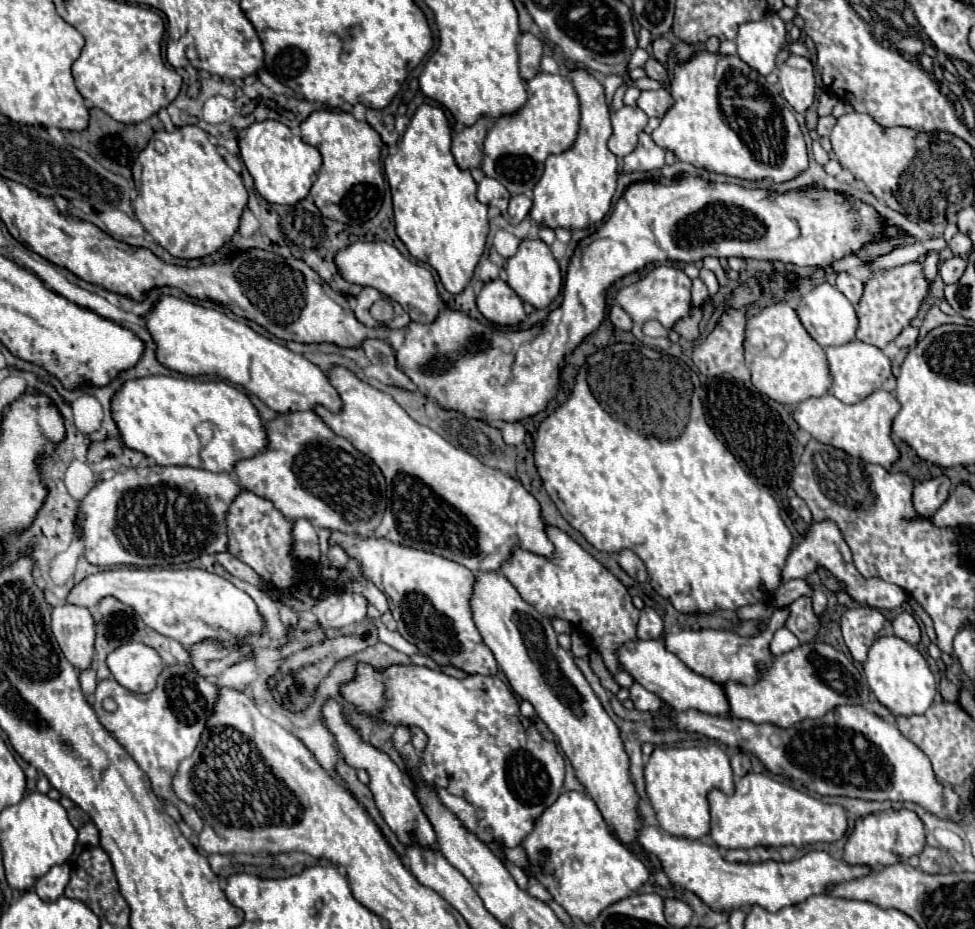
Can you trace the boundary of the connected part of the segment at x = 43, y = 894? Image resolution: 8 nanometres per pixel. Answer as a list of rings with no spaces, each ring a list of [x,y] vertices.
[[[68,863],[54,865],[46,875],[42,875],[36,881],[34,889],[36,889],[36,893],[38,893],[40,899],[44,899],[44,901],[56,901],[58,897],[64,895],[68,879],[70,879],[70,865]]]

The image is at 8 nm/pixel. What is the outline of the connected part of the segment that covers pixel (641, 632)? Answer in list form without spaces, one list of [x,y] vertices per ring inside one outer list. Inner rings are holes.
[[[644,607],[640,611],[640,621],[638,621],[638,639],[658,639],[662,637],[662,619],[652,607]]]

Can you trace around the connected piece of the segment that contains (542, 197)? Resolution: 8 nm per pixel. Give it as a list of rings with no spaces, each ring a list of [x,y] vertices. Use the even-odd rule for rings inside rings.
[[[584,67],[566,75],[572,79],[580,99],[580,111],[582,111],[580,131],[572,149],[558,155],[550,155],[546,159],[544,175],[534,187],[534,197],[532,197],[534,205],[528,217],[538,227],[550,227],[550,229],[562,227],[568,231],[578,231],[578,229],[588,229],[590,225],[602,221],[604,215],[608,213],[612,195],[616,191],[618,163],[616,163],[616,155],[606,147],[608,137],[612,135],[612,125],[610,125],[610,113],[606,107],[602,83]]]

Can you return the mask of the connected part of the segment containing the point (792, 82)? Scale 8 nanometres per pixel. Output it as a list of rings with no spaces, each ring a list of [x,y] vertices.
[[[790,55],[778,71],[784,99],[798,111],[804,113],[814,103],[814,69],[806,57]]]

